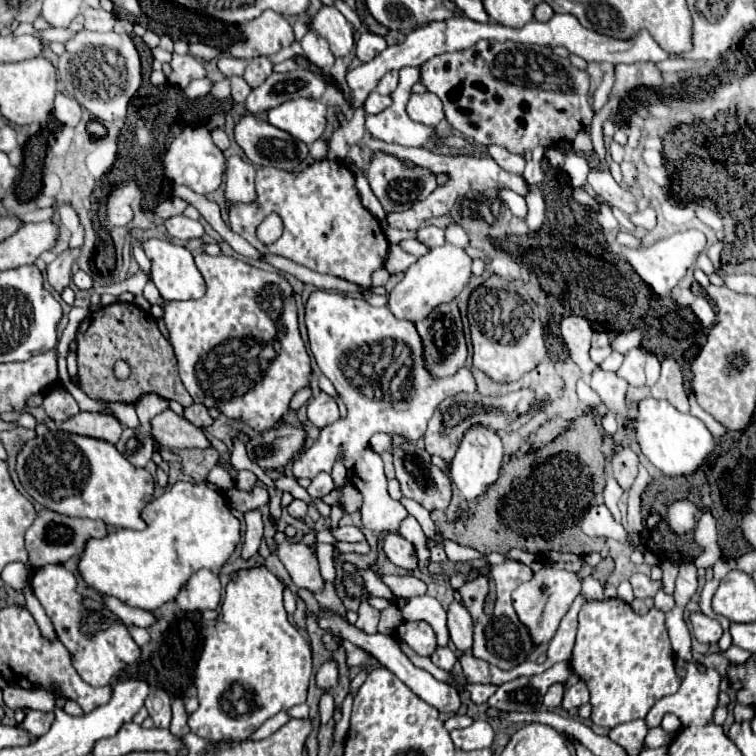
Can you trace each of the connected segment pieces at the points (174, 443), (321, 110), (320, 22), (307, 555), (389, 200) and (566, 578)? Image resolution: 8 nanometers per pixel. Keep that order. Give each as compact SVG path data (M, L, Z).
M171 409L151 419L151 431L155 433L155 439L167 449L185 449L185 447L209 449L211 447L211 443L207 441L207 437L199 427L195 427L183 417L177 417Z
M293 99L269 113L269 123L287 131L291 137L311 145L325 133L327 107L315 99Z
M323 7L313 19L311 19L311 29L323 35L335 57L345 57L355 45L355 29L353 25L341 15L337 7Z
M283 533L275 535L277 555L281 563L287 567L293 583L301 589L307 589L311 593L323 591L323 577L319 573L319 561L317 553L303 543L289 543Z
M381 151L373 153L373 159L367 171L367 181L371 185L371 191L375 193L375 197L379 199L379 203L383 205L387 213L407 211L415 201L427 199L427 195L431 195L437 187L437 181L431 169L415 165L399 157L393 157L393 155L387 155L387 153L381 153Z
M537 569L533 573L531 581L521 583L513 591L517 617L527 627L531 641L533 641L533 649L537 649L539 645L545 645L553 639L553 635L559 627L559 621L565 617L571 603L579 595L579 591L581 591L581 579L573 571L543 571L543 569Z

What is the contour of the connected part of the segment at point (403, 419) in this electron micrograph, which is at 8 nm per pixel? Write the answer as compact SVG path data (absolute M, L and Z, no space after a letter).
M315 291L305 307L305 323L313 357L343 399L347 417L323 427L315 445L297 453L293 459L293 475L295 479L313 479L321 471L331 473L335 461L341 459L349 483L363 495L363 525L375 533L399 529L409 513L399 501L389 497L383 461L379 453L373 451L369 439L375 433L399 435L413 443L423 439L427 423L443 399L461 391L475 393L473 373L461 367L453 377L427 375L427 367L423 367L423 341L419 339L415 323L395 319L389 307L373 307L363 297Z

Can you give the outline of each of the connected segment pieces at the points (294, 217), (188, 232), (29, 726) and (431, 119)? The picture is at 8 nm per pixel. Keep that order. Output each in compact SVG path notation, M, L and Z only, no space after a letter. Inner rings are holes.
M323 159L307 165L301 173L289 173L275 167L259 167L255 179L257 199L251 203L233 203L229 207L231 231L247 239L265 255L281 255L317 273L335 275L357 283L371 285L373 271L385 265L389 241L379 221L361 203L355 191L355 175L339 159ZM277 213L283 219L283 235L273 245L263 245L255 229L269 215Z
M177 215L177 217L171 217L169 221L165 221L165 229L169 231L171 237L177 237L181 241L201 239L205 235L203 225L199 221L185 217L185 215Z
M29 711L27 717L25 717L25 721L21 723L21 727L25 731L29 731L31 735L41 737L41 735L45 735L49 731L53 719L55 719L53 711Z
M431 93L411 95L411 99L407 103L407 113L413 121L425 123L431 127L435 127L445 117L441 99L437 95L431 95Z

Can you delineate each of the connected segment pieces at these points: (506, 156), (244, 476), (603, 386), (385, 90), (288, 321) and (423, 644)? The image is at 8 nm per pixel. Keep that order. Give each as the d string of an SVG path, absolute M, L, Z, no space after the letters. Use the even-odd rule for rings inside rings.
M489 145L486 147L487 154L505 171L509 173L523 173L525 169L525 159L521 155L513 155L505 148L498 145Z
M237 471L235 487L239 491L251 491L255 487L255 473L253 471Z
M595 369L595 373L591 375L591 389L601 397L601 401L607 405L607 409L617 415L617 419L621 419L621 421L633 419L633 415L627 407L627 401L625 401L627 381L619 379L615 373Z
M389 71L389 73L385 73L385 77L379 81L377 91L379 91L381 95L391 95L391 93L395 91L397 83L399 83L399 73L397 73L397 71Z
M195 255L195 265L205 277L207 293L197 301L163 301L159 297L153 281L147 281L143 289L143 297L149 303L157 303L165 309L165 327L169 331L169 339L177 357L179 375L193 397L195 403L203 401L221 401L219 411L229 419L241 421L251 429L265 431L275 427L275 423L287 413L291 397L309 385L311 365L305 343L299 335L297 325L297 307L293 299L293 289L285 277L273 271L257 269L237 257L227 255ZM279 343L275 357L265 365L265 345Z
M407 621L397 629L397 635L421 657L431 657L433 649L437 649L437 637L425 621Z

